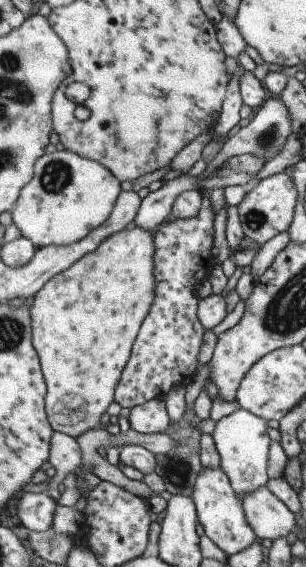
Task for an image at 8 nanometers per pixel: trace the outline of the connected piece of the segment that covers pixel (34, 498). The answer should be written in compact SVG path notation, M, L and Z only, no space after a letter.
M24 492L16 505L16 513L30 531L45 532L52 525L57 505L57 501L46 493Z

